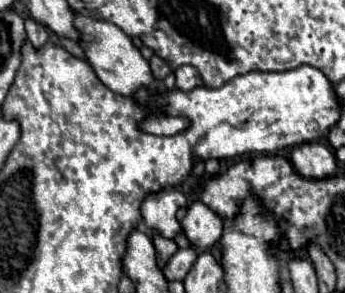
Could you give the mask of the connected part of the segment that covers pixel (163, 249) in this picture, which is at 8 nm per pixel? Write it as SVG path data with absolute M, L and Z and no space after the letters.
M157 231L151 233L151 239L153 239L153 245L157 249L157 265L163 267L167 263L167 259L177 251L177 243L173 239L167 239L167 237L159 235Z

